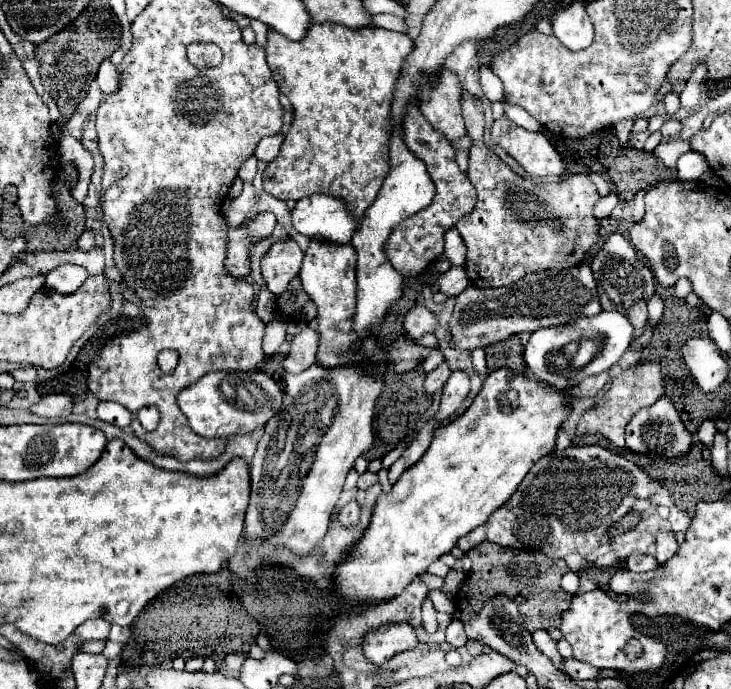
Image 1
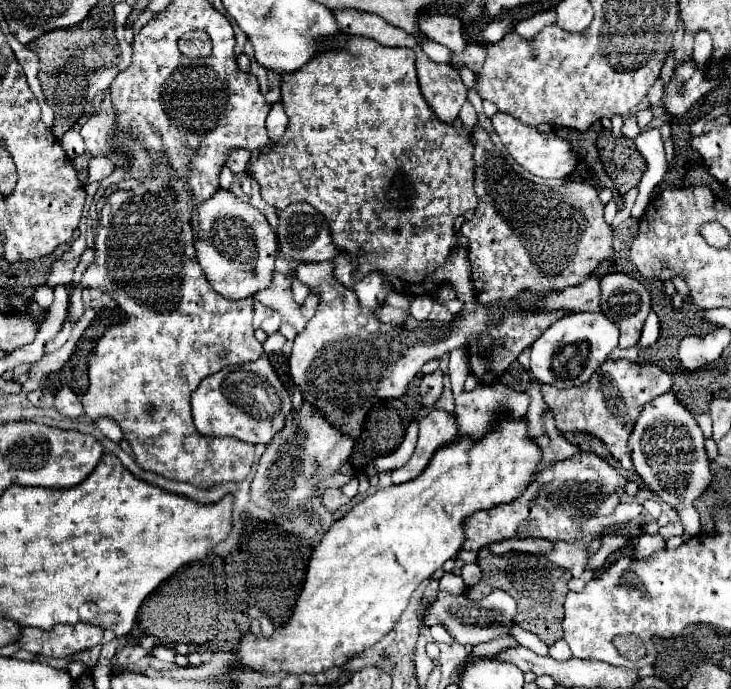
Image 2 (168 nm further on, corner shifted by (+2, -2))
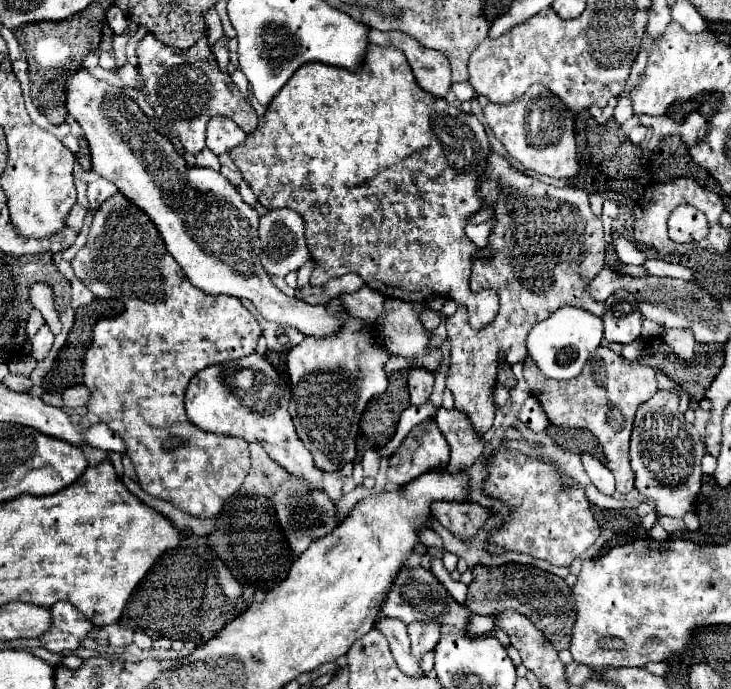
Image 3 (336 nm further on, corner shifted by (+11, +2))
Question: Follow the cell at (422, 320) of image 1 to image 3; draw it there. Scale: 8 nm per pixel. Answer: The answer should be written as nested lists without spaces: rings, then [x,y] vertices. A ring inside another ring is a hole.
[[[363,286],[359,292],[353,292],[353,294],[341,294],[341,298],[353,316],[367,322],[381,316],[381,310],[385,304],[385,296],[377,290],[371,290],[369,286]]]

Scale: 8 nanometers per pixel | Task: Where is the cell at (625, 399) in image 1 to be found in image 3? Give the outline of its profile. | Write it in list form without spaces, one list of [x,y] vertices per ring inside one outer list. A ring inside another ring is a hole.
[[[597,348],[583,372],[573,380],[551,380],[543,376],[533,360],[525,360],[525,380],[531,394],[541,402],[551,424],[561,428],[585,428],[595,434],[607,456],[607,468],[615,474],[617,492],[627,494],[635,488],[629,468],[629,436],[637,408],[647,402],[659,388],[655,370],[639,362],[629,362],[609,348]]]

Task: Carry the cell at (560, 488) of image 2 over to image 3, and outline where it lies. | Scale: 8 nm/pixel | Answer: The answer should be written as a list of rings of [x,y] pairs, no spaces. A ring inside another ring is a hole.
[[[433,502],[433,516],[455,536],[473,538],[489,518],[493,510],[471,502]]]

